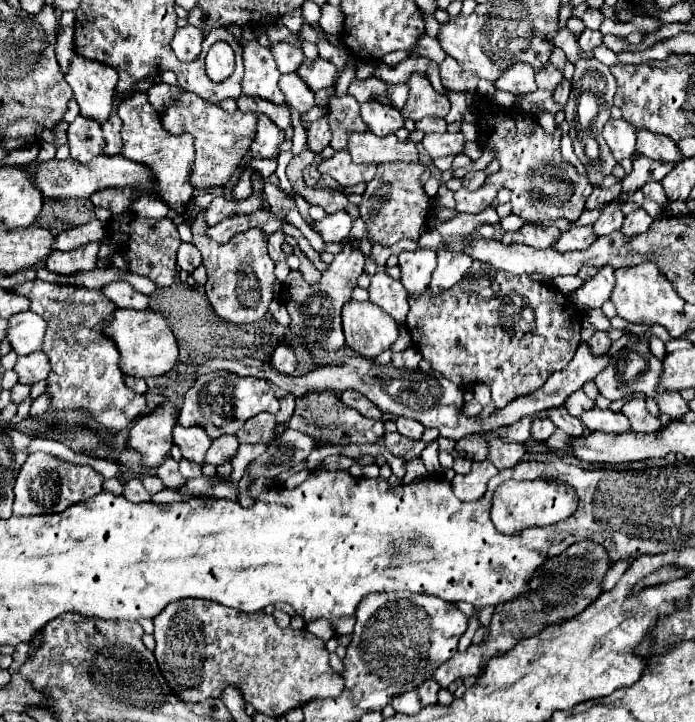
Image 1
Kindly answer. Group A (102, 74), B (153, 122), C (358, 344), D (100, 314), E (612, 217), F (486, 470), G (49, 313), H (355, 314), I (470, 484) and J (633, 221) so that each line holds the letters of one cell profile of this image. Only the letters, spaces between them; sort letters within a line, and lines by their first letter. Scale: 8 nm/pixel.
A
B
C H
D G
E
F I
J

